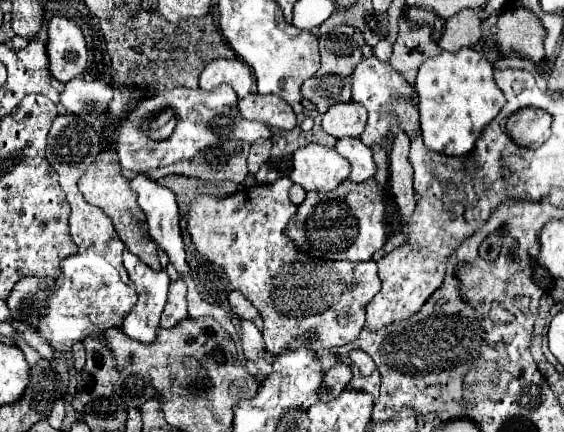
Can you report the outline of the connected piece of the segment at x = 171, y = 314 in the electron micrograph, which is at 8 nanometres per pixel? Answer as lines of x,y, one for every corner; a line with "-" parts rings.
172,280
170,282
170,294
168,294
168,302
164,306
162,312
162,320
160,320
160,328
172,328
178,322
182,322
184,318
188,318
186,312
186,286
184,280

